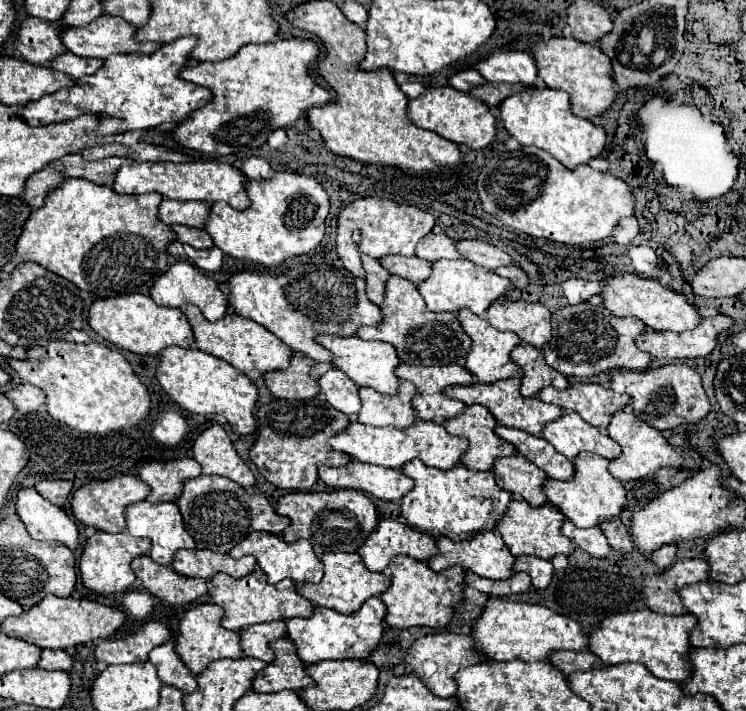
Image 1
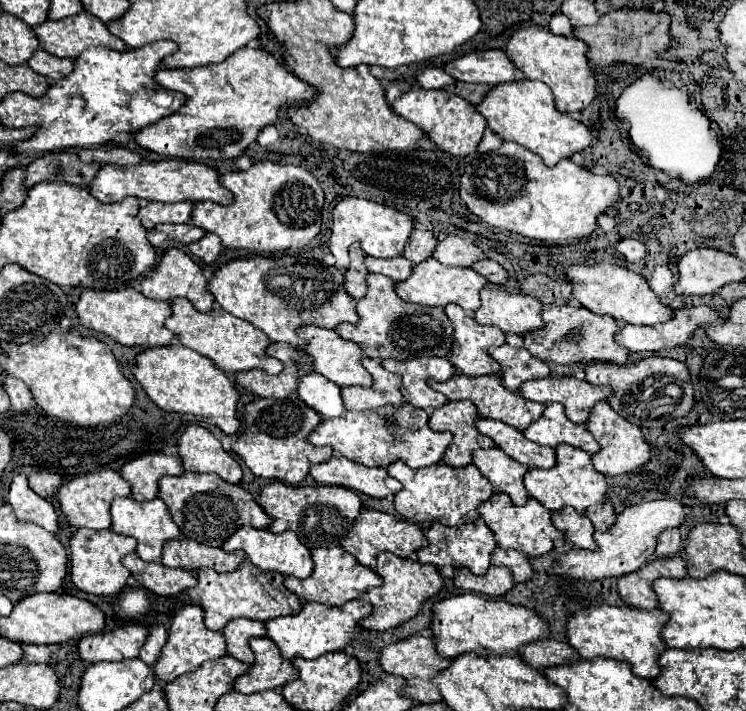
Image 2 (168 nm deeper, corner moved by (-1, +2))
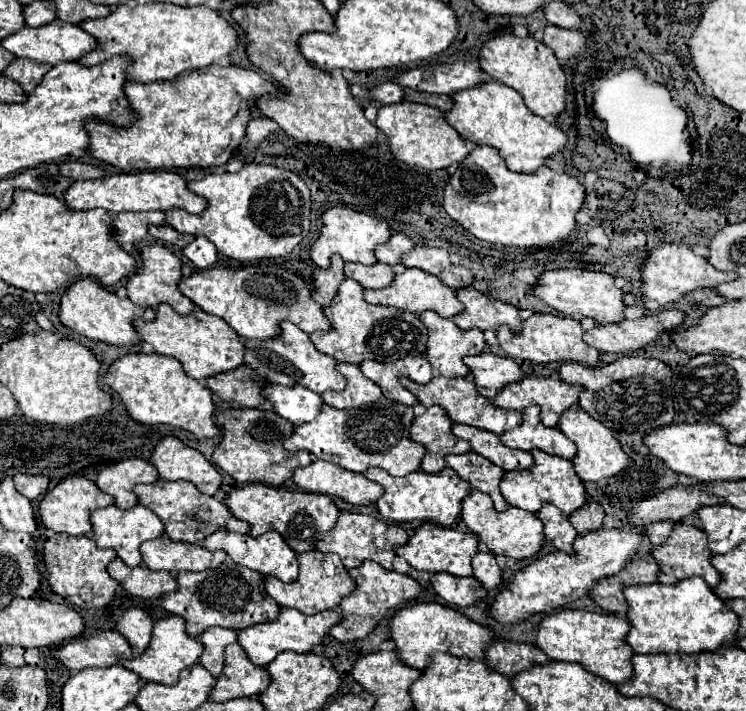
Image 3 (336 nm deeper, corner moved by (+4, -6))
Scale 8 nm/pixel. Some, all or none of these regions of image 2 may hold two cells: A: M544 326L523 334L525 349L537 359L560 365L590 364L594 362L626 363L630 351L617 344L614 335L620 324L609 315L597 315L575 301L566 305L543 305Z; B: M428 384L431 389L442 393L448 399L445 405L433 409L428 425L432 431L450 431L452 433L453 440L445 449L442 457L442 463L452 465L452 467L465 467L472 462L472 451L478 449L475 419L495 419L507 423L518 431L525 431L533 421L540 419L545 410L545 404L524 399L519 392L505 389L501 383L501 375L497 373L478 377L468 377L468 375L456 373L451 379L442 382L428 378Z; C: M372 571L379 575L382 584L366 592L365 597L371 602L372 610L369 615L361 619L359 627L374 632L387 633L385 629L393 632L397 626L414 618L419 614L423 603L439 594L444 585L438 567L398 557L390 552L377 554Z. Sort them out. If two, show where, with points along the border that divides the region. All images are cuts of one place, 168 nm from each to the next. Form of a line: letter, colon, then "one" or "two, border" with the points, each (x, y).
A: one
B: two, border (448, 400), (467, 399), (474, 406), (478, 417)
C: one

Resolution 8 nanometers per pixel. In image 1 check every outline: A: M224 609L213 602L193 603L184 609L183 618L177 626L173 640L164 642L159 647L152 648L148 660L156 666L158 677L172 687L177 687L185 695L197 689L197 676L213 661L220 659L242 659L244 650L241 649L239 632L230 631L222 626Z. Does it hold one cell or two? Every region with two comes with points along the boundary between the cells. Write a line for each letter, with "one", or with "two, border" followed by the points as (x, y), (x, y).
A: two, border (174, 639), (174, 647), (177, 654), (196, 676)

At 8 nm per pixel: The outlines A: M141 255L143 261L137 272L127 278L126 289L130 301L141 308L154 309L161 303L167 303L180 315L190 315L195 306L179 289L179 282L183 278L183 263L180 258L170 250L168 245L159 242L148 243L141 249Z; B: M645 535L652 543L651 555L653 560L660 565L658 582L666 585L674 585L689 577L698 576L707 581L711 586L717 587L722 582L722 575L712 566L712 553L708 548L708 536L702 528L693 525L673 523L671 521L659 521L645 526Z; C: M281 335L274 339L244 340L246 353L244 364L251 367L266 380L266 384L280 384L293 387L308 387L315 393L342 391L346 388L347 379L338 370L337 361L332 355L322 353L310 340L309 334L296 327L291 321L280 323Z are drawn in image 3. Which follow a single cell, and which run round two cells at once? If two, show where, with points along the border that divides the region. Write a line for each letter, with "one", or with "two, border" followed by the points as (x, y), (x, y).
A: one
B: two, border (674, 524), (667, 540), (662, 545), (652, 548)
C: one

